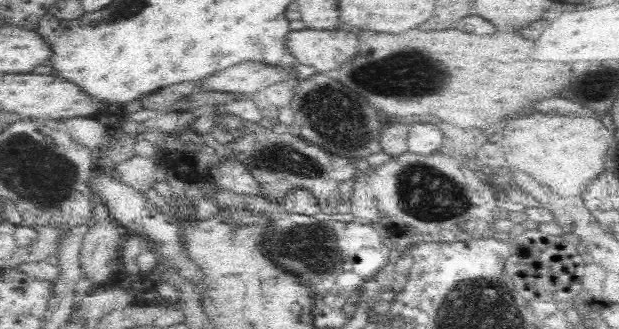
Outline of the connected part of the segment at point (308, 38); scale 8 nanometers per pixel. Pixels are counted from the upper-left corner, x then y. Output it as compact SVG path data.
M293 26L285 35L286 49L297 59L300 67L325 72L338 67L352 57L356 49L354 33L315 30Z

